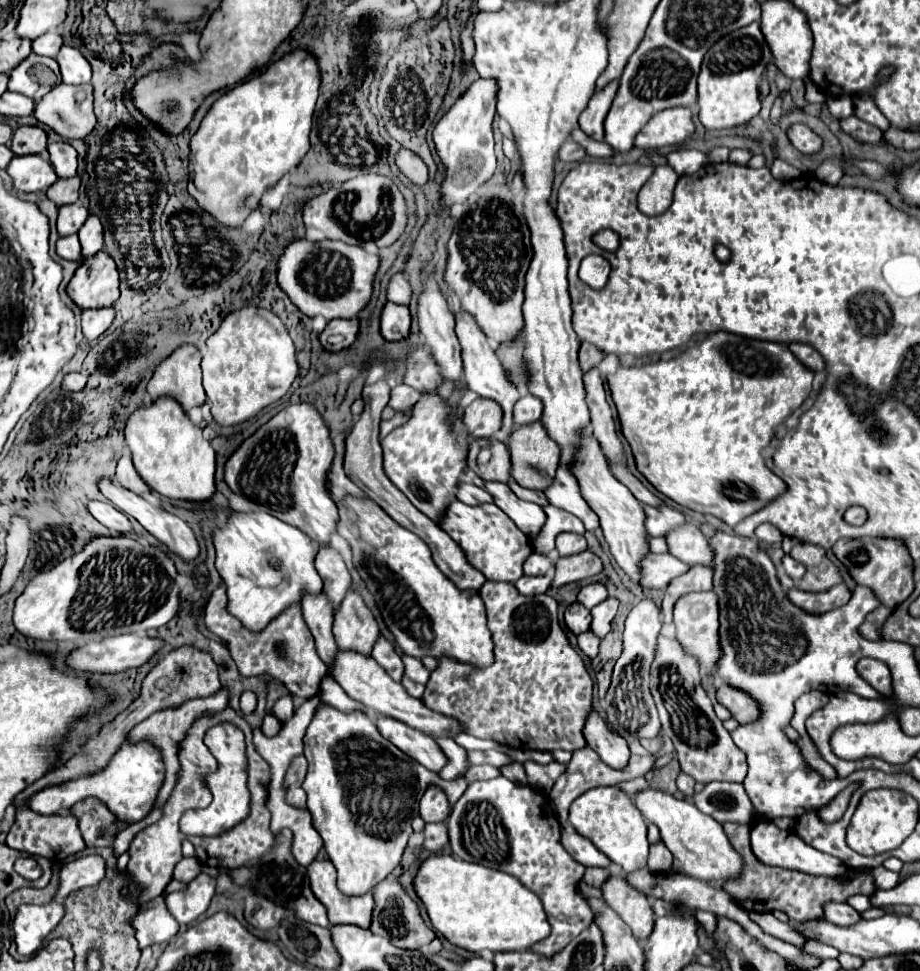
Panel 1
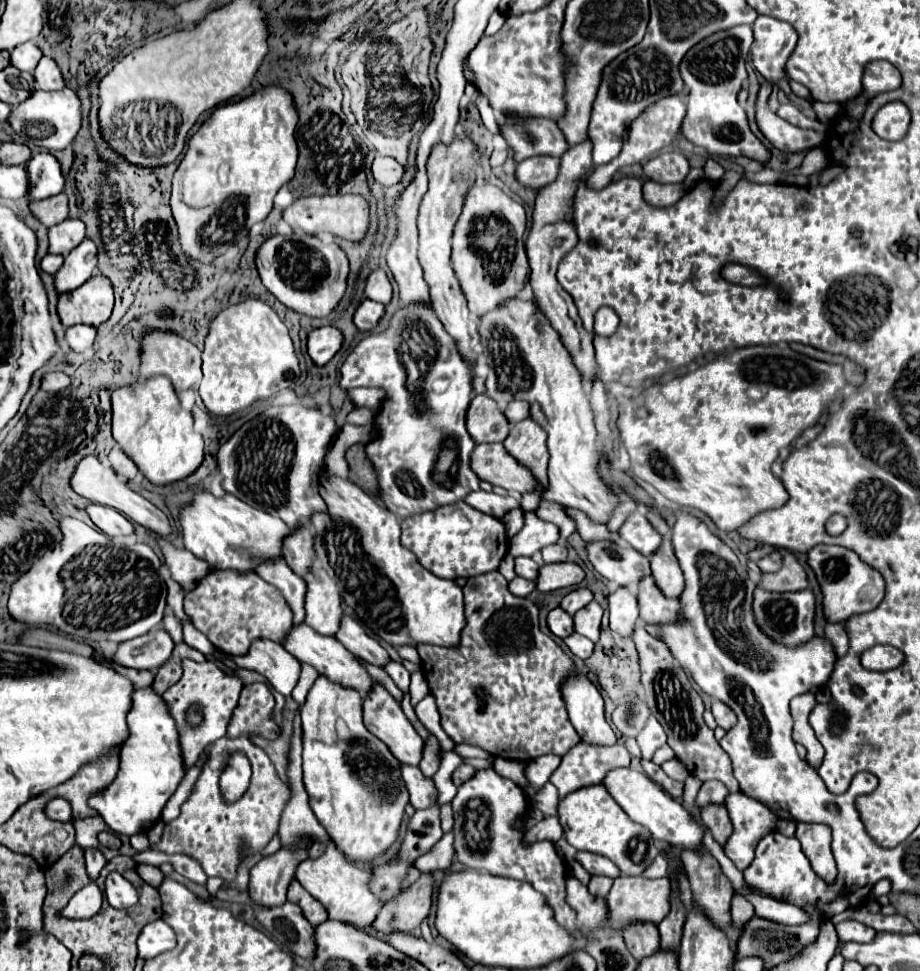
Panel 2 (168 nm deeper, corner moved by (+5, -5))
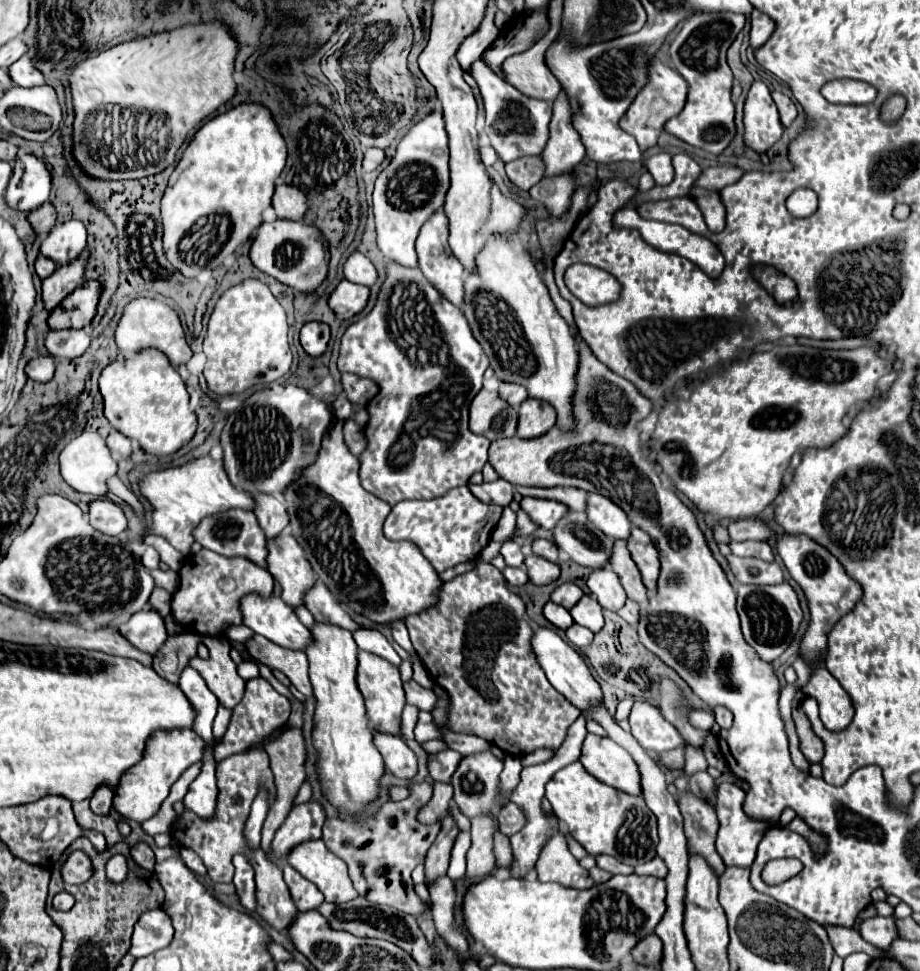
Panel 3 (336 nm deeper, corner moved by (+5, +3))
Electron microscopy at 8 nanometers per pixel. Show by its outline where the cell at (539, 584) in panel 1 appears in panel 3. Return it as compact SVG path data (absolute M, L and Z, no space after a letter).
M505 568L503 570L503 574L505 574L505 578L507 578L507 582L511 584L511 586L523 586L523 584L527 584L529 582L529 576L527 576L527 572L523 570L523 568Z

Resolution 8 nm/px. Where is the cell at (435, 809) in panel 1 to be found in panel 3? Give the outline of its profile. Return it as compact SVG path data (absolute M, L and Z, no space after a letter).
M375 732L375 740L377 740L379 752L383 754L387 770L397 778L411 782L417 776L415 752L397 736L385 736L381 732Z

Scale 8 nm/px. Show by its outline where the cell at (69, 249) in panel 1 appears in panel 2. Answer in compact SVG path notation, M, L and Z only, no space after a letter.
M47 254L43 260L41 260L41 270L47 272L47 274L55 274L63 264L63 256L55 256L55 254Z

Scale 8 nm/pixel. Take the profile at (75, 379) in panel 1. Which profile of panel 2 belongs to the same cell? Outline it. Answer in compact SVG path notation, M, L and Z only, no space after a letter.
M47 372L43 374L43 380L41 380L41 390L47 390L47 392L59 392L63 388L67 388L71 382L71 378L63 372Z

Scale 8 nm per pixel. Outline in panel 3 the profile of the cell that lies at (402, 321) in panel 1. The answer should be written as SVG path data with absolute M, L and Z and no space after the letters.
M343 280L329 298L329 306L341 320L357 316L369 302L369 288Z

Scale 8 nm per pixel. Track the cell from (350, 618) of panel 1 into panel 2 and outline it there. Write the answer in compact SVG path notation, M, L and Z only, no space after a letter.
M321 566L313 568L313 572L303 576L303 580L309 584L309 592L305 592L305 624L323 636L335 636L341 622L337 584Z

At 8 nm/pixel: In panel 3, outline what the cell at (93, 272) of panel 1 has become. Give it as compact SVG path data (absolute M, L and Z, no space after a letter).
M85 280L57 308L51 310L49 326L53 330L87 326L97 314L99 296L101 296L101 284L97 280Z

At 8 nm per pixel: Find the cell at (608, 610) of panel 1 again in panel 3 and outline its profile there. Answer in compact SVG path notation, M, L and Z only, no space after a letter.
M585 594L569 612L577 624L589 628L591 632L599 632L603 628L603 608L591 594Z

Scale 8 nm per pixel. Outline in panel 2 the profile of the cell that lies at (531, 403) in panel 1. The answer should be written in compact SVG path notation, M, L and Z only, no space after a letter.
M511 400L505 408L505 416L511 424L517 424L529 416L529 404L523 400Z

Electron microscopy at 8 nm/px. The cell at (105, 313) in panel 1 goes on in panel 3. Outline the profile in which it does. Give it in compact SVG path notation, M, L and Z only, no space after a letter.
M49 330L45 346L57 358L77 358L91 344L91 336L85 330Z

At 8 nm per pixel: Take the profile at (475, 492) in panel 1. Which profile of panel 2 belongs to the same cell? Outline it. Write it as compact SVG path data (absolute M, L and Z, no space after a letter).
M477 490L471 492L469 496L465 496L465 502L485 514L491 514L495 518L503 518L505 512L519 508L519 500L515 500L513 496L497 496L493 492L485 492L485 490Z

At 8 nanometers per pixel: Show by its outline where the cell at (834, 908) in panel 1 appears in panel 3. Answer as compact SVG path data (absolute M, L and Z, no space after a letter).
M873 916L863 920L857 926L859 934L873 946L877 948L889 948L889 944L897 938L897 928L893 918L883 918L883 916Z

